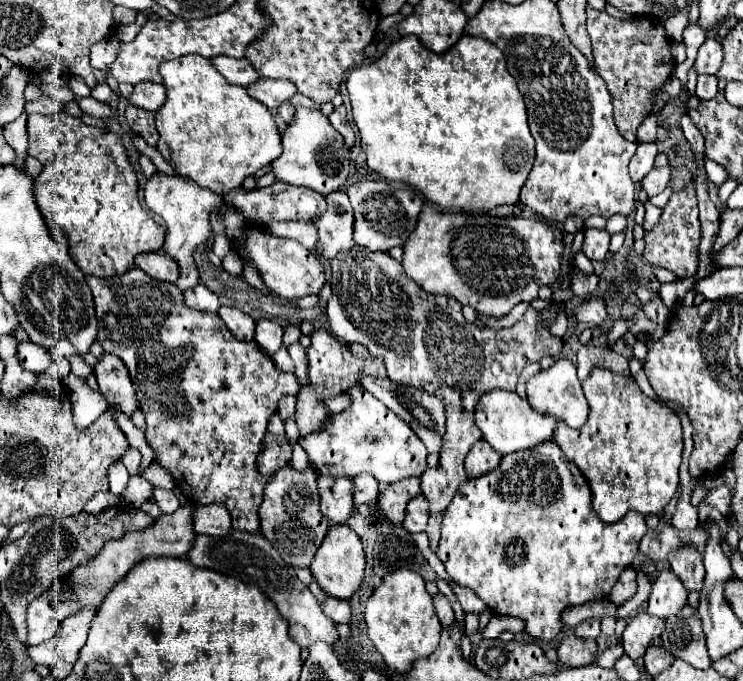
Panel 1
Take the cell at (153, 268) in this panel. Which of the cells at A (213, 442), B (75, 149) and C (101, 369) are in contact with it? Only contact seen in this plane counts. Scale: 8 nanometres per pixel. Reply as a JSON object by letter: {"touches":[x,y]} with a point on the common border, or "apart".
{"A":{"touches":[148,274]},"B":{"touches":[145,252]},"C":"apart"}

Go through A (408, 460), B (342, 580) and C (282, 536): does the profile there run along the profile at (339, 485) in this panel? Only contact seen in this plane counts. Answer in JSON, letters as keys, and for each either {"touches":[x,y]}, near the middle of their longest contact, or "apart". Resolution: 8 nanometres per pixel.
{"A":{"touches":[336,475]},"B":{"touches":[338,525]},"C":{"touches":[319,502]}}

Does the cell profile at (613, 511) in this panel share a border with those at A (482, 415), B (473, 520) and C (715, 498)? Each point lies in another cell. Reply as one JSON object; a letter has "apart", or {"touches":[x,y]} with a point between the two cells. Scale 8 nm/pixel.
{"A":{"touches":[554,428]},"B":{"touches":[591,489]},"C":"apart"}

